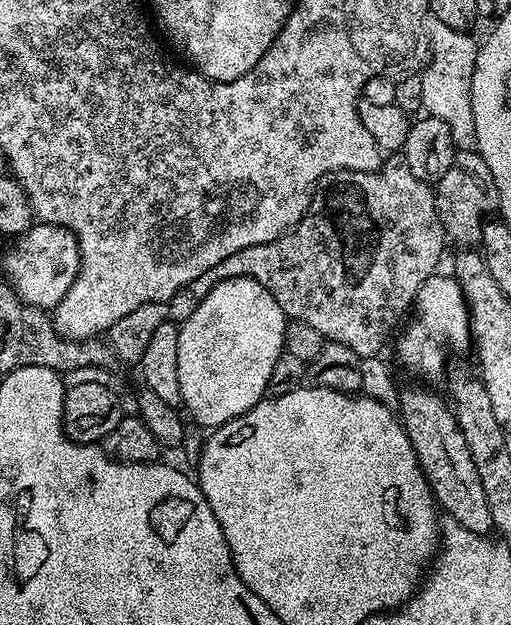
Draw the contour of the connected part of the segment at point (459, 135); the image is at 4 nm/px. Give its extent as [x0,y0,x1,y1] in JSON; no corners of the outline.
[421,16,477,151]

